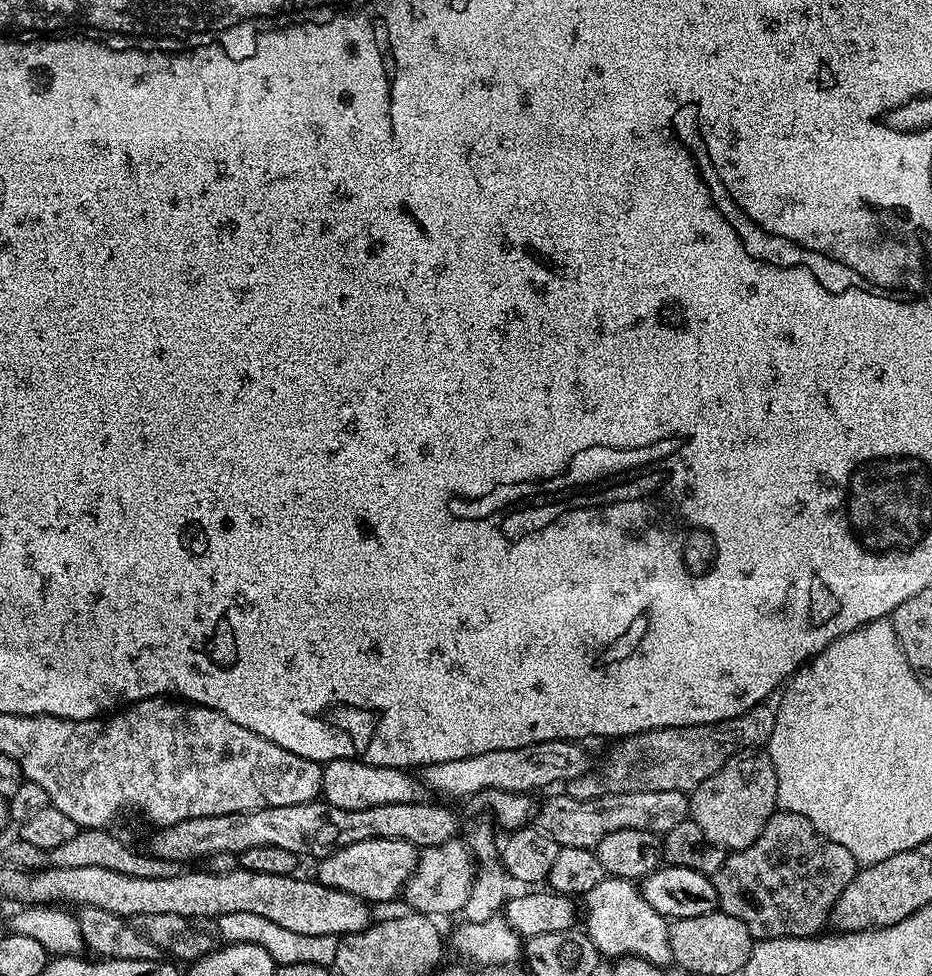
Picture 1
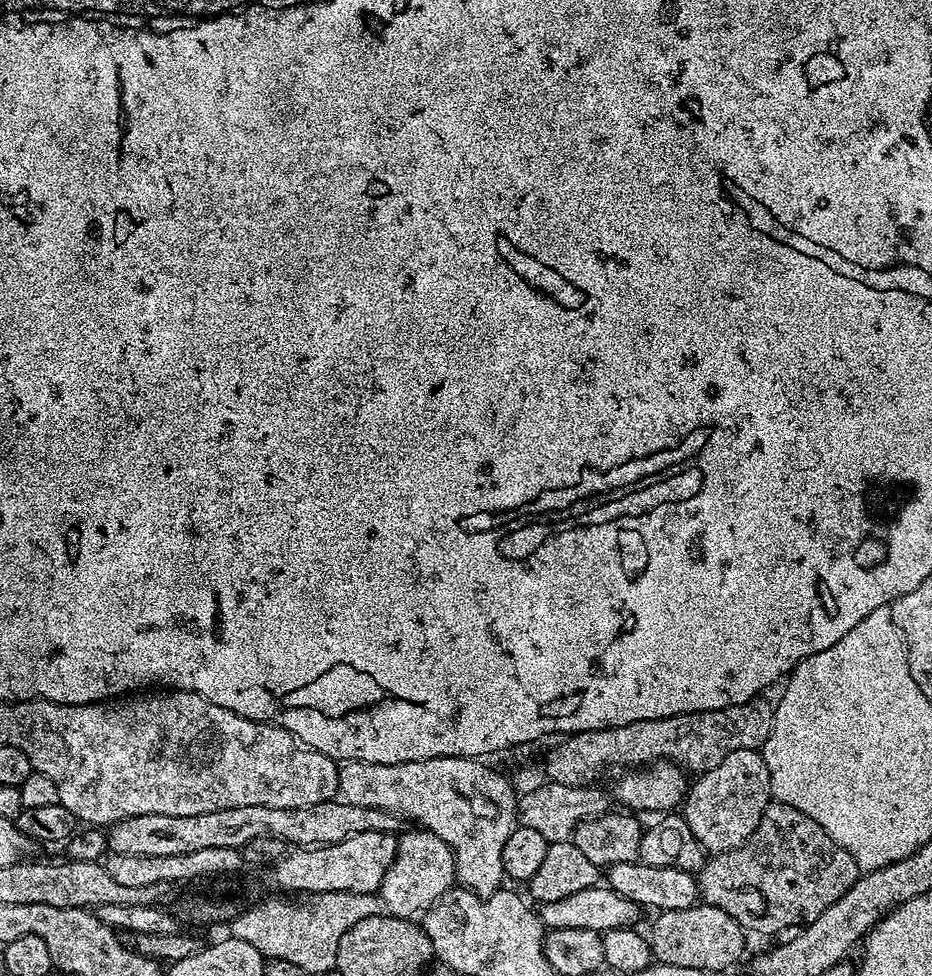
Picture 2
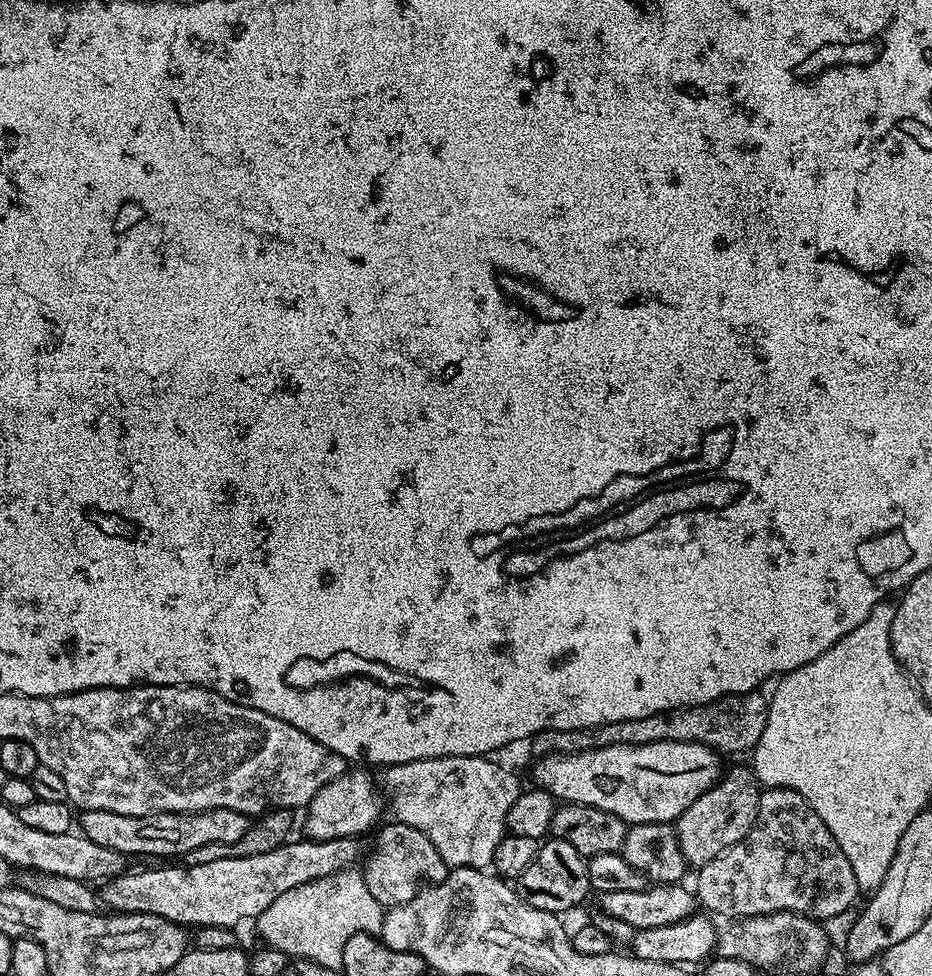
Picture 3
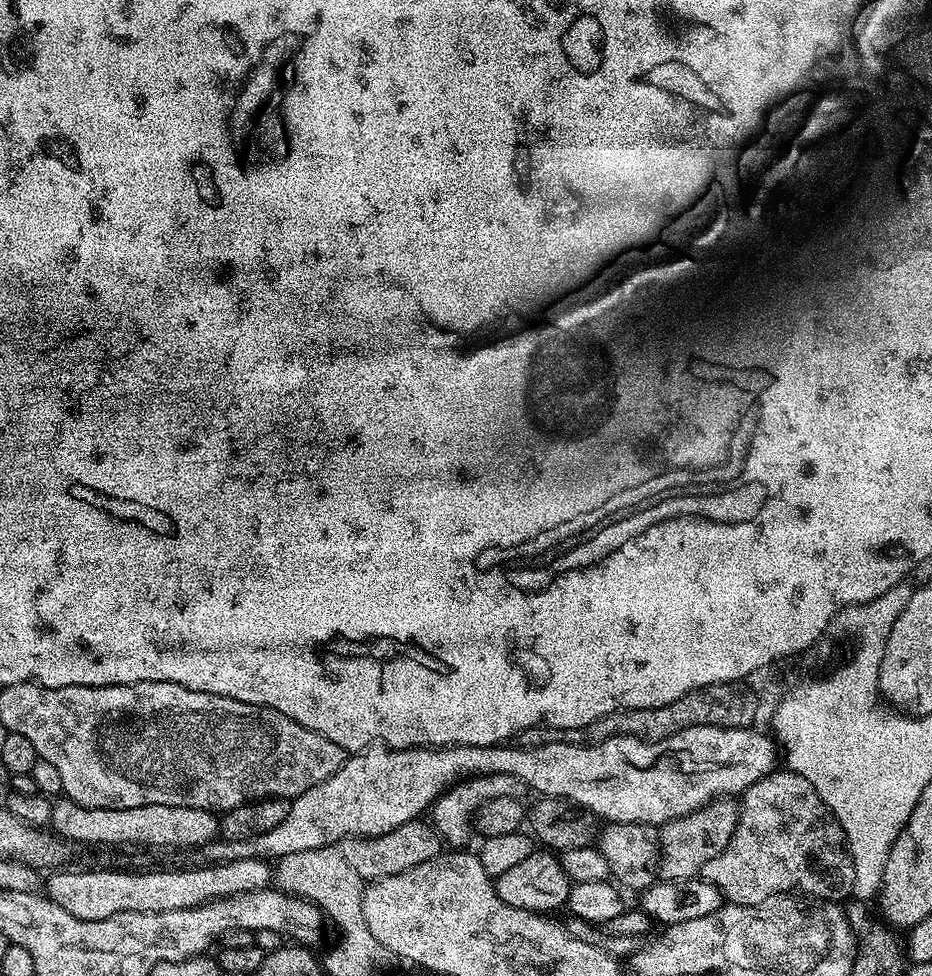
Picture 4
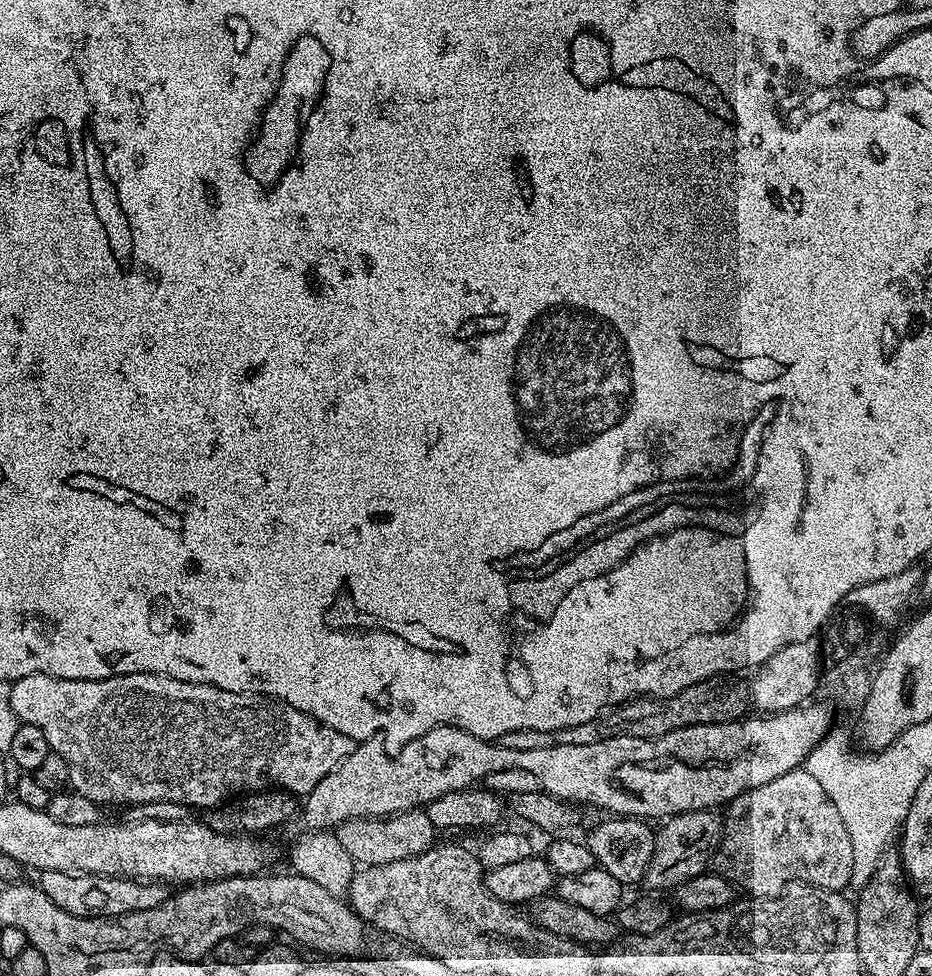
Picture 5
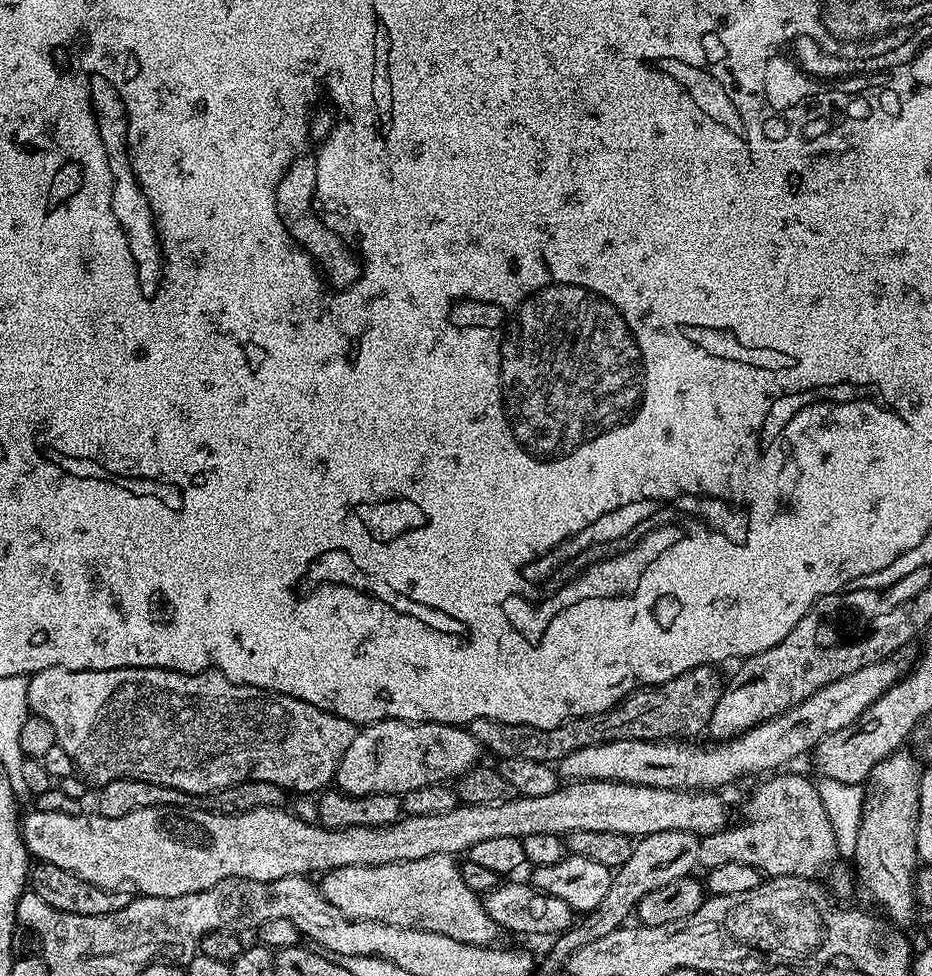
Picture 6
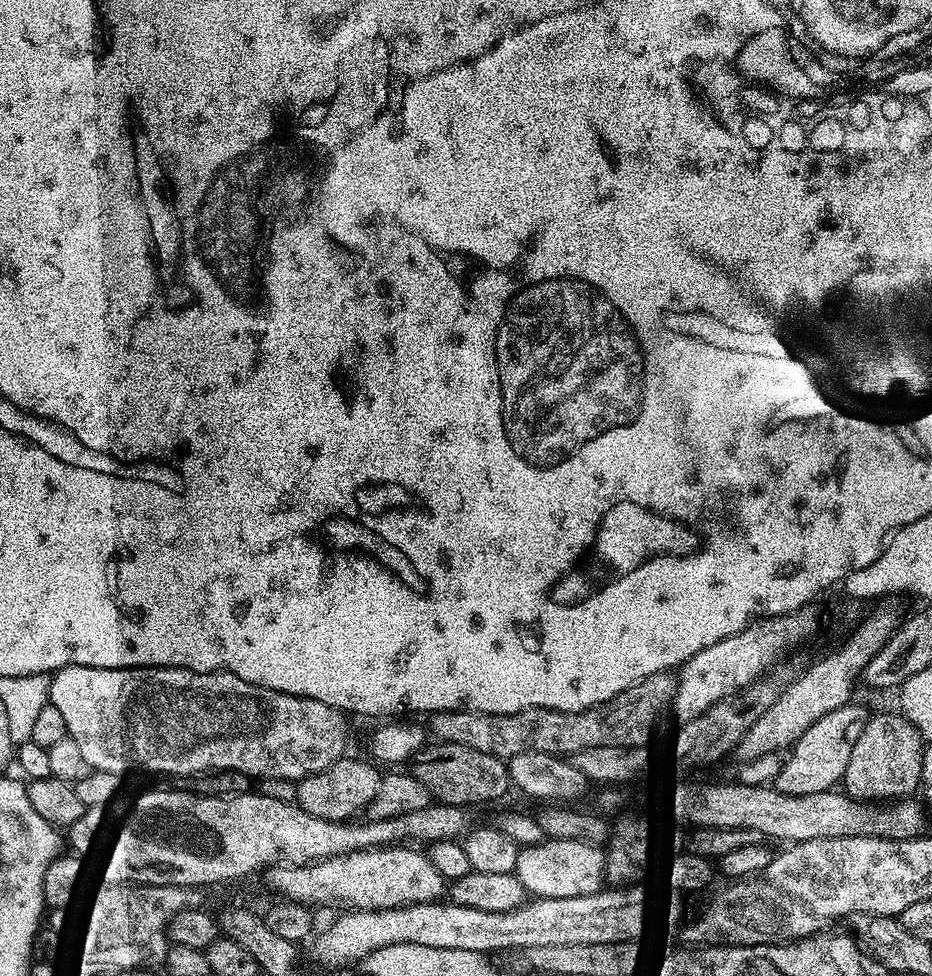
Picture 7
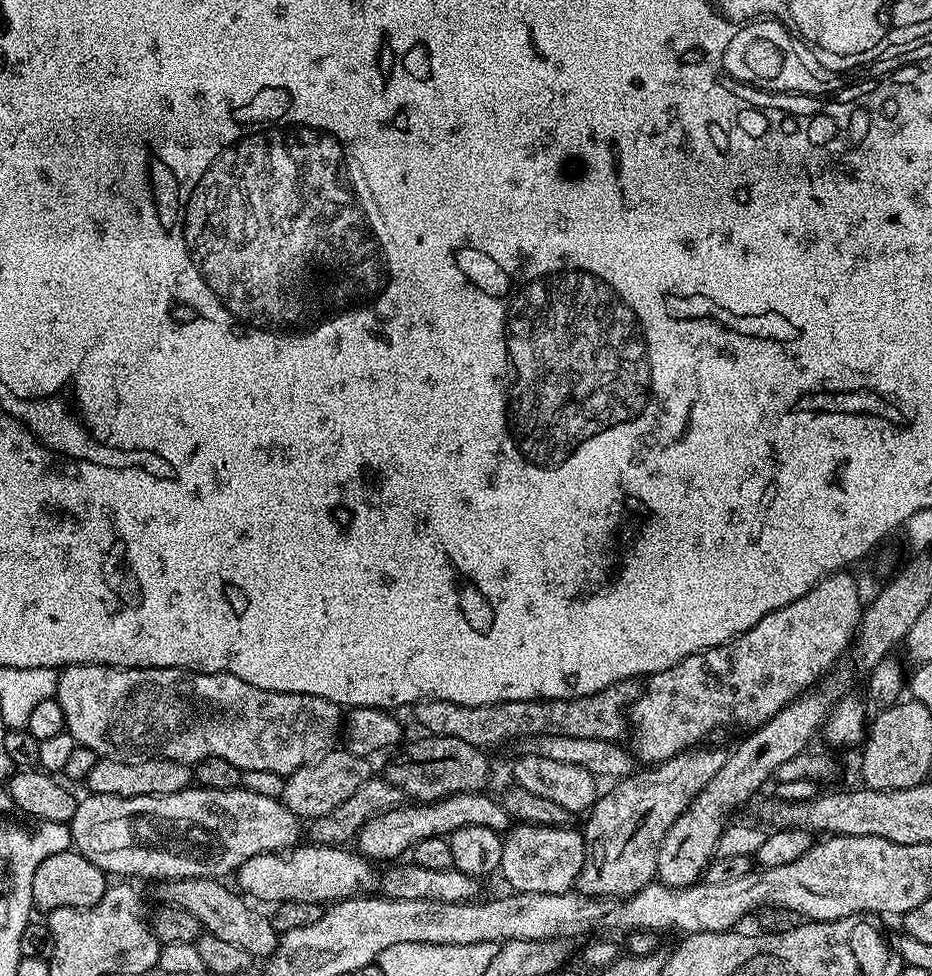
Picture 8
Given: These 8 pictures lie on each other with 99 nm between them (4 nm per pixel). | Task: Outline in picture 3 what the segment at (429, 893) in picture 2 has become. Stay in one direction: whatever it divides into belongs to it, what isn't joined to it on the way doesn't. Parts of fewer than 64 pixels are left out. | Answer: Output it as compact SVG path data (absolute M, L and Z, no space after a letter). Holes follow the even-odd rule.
M391 822L376 836L376 845L372 848L372 853L363 861L362 875L366 882L366 887L374 898L384 909L397 908L406 902L410 902L420 891L422 884L420 879L425 876L425 881L439 882L448 877L449 867L434 850L434 842L422 834L414 826L406 826L399 822Z

